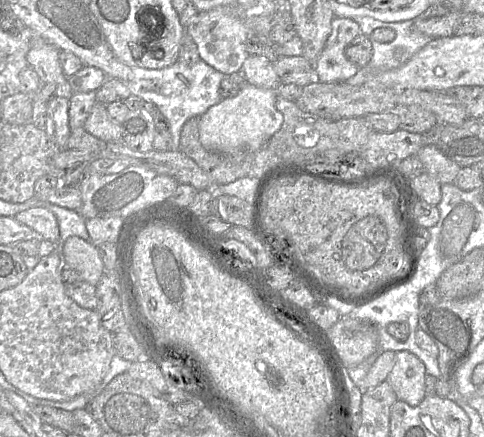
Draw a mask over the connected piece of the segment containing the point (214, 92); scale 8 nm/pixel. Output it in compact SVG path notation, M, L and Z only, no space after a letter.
M203 60L188 66L180 62L161 68L147 69L132 67L131 79L123 81L132 95L155 104L168 121L168 130L172 137L171 150L179 150L182 127L190 118L201 116L211 106L222 99L220 84L225 75Z

